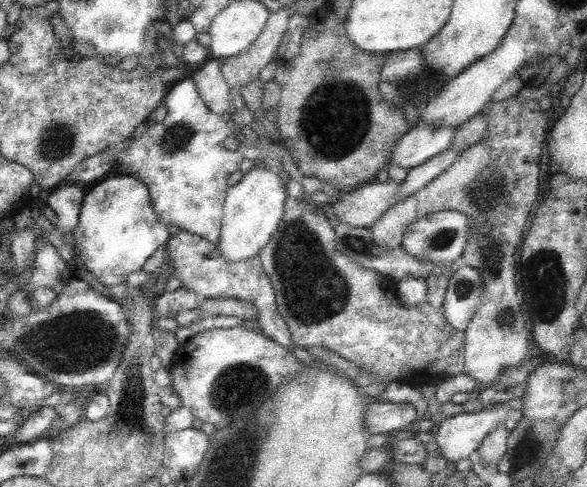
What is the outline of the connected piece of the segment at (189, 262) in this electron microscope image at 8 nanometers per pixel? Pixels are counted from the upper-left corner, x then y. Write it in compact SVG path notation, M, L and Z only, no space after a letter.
M180 230L179 234L170 235L165 249L166 257L173 260L174 275L181 280L183 287L203 294L205 298L238 298L254 304L259 314L258 331L275 343L293 350L295 345L287 324L278 313L275 289L270 283L270 276L262 267L258 254L244 261L229 262L221 256L216 244L211 244L208 240L184 230Z

